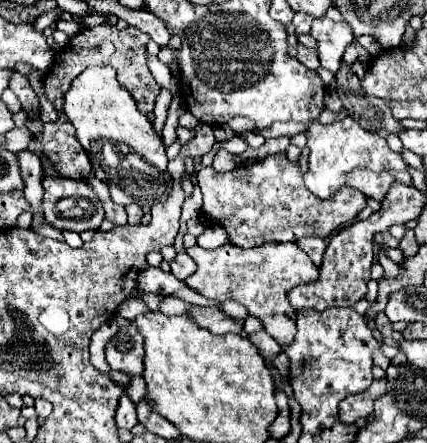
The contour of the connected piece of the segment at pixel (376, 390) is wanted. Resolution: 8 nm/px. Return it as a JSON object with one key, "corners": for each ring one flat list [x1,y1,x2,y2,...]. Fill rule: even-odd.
{"corners":[[373,380,373,384,355,396,347,396,339,404,339,418,345,424,355,424,359,418,367,418,373,414,373,402,381,398,381,394,387,390,387,380]]}

